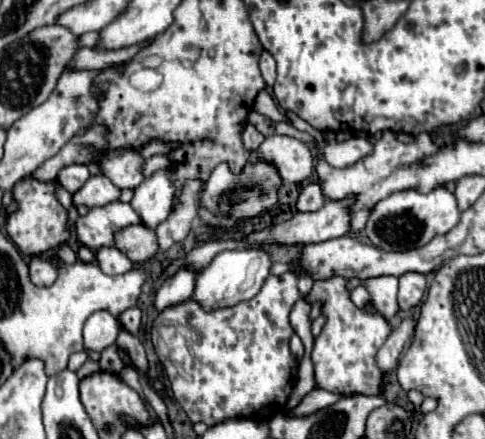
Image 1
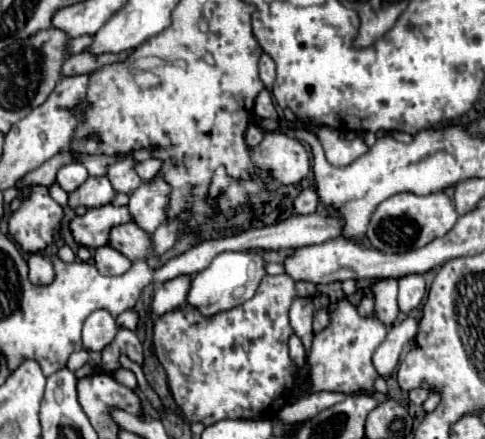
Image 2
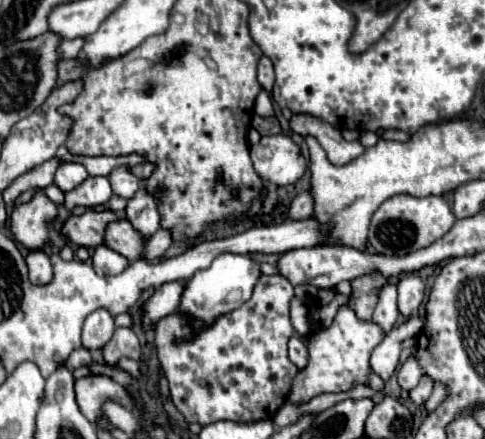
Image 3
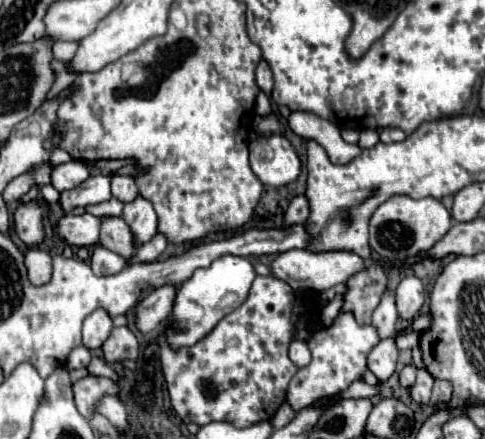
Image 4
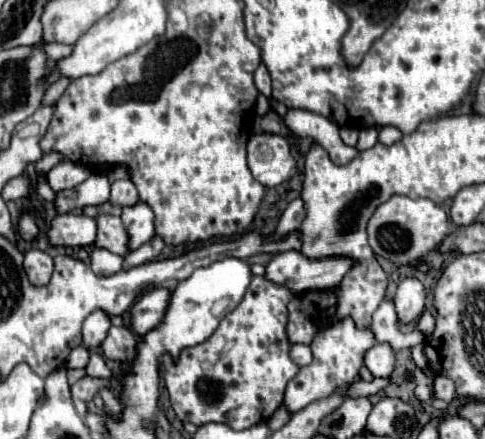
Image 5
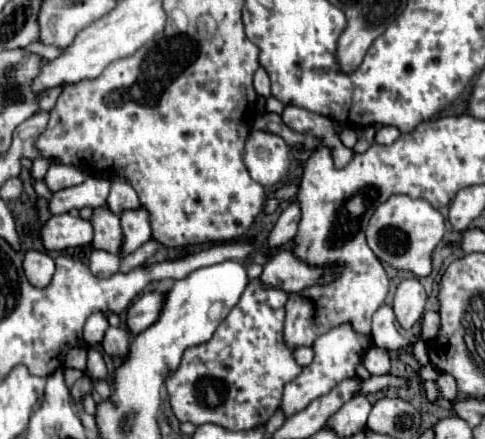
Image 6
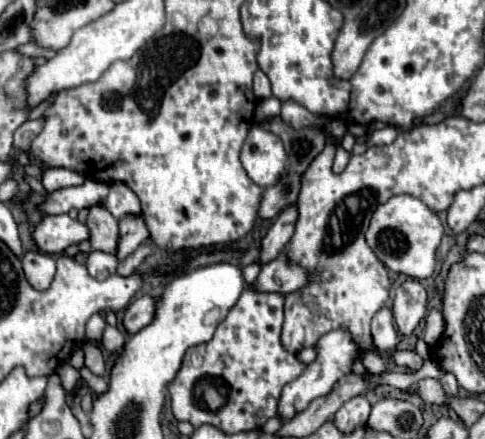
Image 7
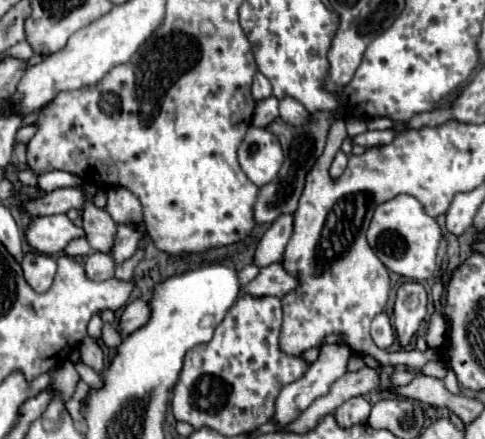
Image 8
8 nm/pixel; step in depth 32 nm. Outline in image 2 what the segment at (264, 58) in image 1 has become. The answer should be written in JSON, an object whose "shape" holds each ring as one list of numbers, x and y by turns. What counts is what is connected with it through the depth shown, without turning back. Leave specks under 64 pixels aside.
{"shape":[[268,54,260,56,260,78,264,82,264,86,270,90,276,78,276,70,274,70,274,60]]}

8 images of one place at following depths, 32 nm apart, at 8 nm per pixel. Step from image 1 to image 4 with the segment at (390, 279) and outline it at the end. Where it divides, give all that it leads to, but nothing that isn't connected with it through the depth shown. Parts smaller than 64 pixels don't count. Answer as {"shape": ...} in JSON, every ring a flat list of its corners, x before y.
{"shape":[[386,288,382,294,382,300,378,304,378,308,374,310,372,316,372,324,378,328,380,338,388,338,396,334,396,320,398,320,398,312,396,312,396,294,394,290]]}

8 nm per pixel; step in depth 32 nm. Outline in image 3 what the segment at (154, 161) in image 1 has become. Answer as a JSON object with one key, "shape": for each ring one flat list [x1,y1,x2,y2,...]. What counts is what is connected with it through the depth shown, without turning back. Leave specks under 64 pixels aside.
{"shape":[[140,162,140,164,132,166,132,172,136,172,136,176,140,176,140,180,142,178,150,178,154,170,156,170,154,162]]}

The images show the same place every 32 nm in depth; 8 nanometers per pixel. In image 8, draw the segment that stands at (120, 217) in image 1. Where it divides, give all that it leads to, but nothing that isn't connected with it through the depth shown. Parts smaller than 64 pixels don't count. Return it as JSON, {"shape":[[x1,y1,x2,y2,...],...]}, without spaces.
{"shape":[[58,214,58,216,40,216,36,218,28,230,26,230,28,242,32,248,36,248,42,254,60,254,74,238,84,238,84,228,76,226,66,214]]}

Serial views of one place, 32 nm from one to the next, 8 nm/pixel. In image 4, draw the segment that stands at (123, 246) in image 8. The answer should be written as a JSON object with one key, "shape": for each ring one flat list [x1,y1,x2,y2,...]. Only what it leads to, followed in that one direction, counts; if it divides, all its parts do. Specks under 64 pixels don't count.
{"shape":[[140,194,136,196,136,200,132,200,124,206,122,218,130,224,132,232,136,232,136,236,140,236,140,244,148,242,158,232,156,210,154,210,152,202,142,198]]}

